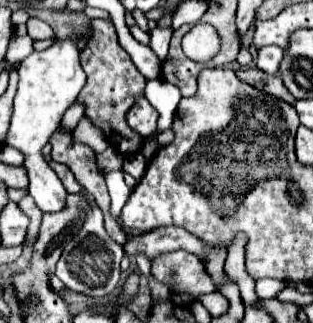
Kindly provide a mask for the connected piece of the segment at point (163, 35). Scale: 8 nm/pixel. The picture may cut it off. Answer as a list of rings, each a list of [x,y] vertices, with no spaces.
[[[156,29],[152,31],[152,51],[158,55],[160,61],[166,59],[168,55],[168,47],[170,47],[170,35],[172,35],[172,29]]]

